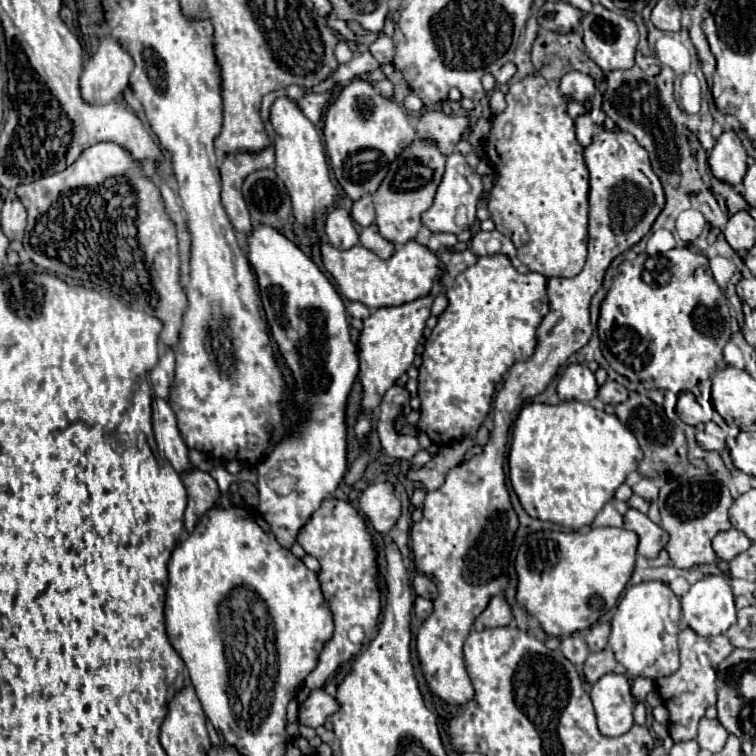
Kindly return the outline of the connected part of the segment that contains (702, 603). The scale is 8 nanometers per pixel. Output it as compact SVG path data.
M704 576L680 598L682 618L698 636L724 634L736 622L730 582L724 576Z

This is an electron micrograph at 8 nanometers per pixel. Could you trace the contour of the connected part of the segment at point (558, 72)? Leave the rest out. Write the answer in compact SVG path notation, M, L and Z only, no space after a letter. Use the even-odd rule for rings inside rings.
M542 30L532 46L532 64L546 80L558 80L568 70L600 78L600 70L596 70L596 64L584 54L582 48L584 42L578 32L560 36L556 32Z

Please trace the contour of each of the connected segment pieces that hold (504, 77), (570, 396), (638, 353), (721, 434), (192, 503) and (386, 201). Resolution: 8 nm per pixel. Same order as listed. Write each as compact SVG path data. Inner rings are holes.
M506 62L506 64L496 72L496 82L498 82L498 86L504 86L504 84L514 76L514 72L516 72L516 64L514 64L514 62Z
M568 364L558 380L560 400L580 400L590 402L598 394L598 384L594 374L582 364Z
M674 248L664 256L671 262L672 273L672 280L666 286L648 286L642 280L644 263L648 257L645 253L638 254L634 261L624 261L619 266L624 272L616 276L612 288L600 304L600 350L608 364L628 380L650 382L660 390L670 390L676 394L689 390L687 392L693 393L701 402L701 397L711 397L710 374L722 362L722 350L730 340L728 302L724 292L714 282L708 258L704 254L696 254L690 248Z
M709 421L698 428L696 440L698 440L698 446L702 450L716 450L716 452L720 452L726 446L725 432L713 421Z
M198 468L180 474L180 478L188 490L188 506L186 506L184 522L186 522L186 530L192 532L196 520L218 502L220 490L216 480L208 472L202 472Z
M422 138L404 146L404 150L390 164L386 178L382 180L380 188L374 194L376 226L380 228L380 234L386 240L404 244L418 234L422 226L420 214L428 210L434 200L436 188L444 174L444 162L446 162L446 156L440 154L440 148L436 146L436 142L432 142L430 138Z

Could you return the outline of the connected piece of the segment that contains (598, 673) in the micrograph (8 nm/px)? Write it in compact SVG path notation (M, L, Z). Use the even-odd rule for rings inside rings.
M610 648L602 650L602 652L596 652L596 654L590 654L584 662L584 676L590 684L594 684L596 680L600 680L604 674L608 672L614 672L616 668L616 658L614 658L614 652Z

